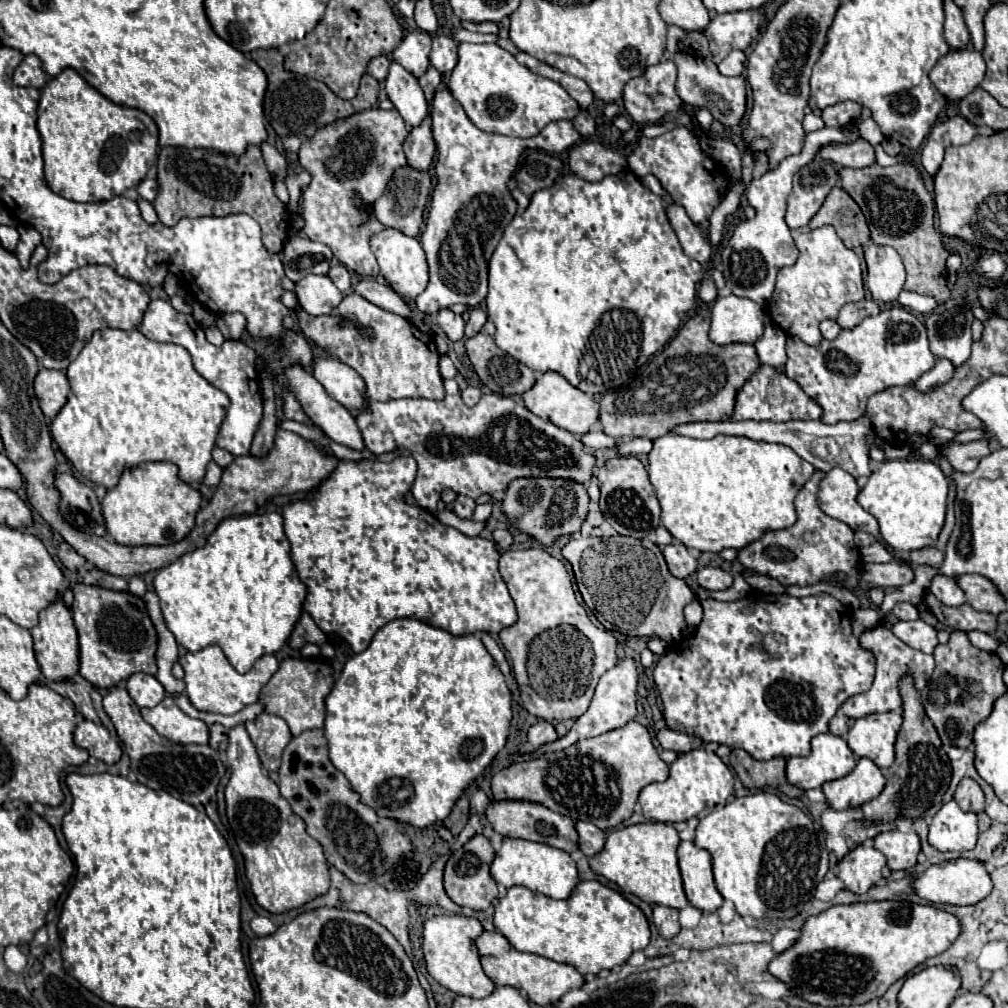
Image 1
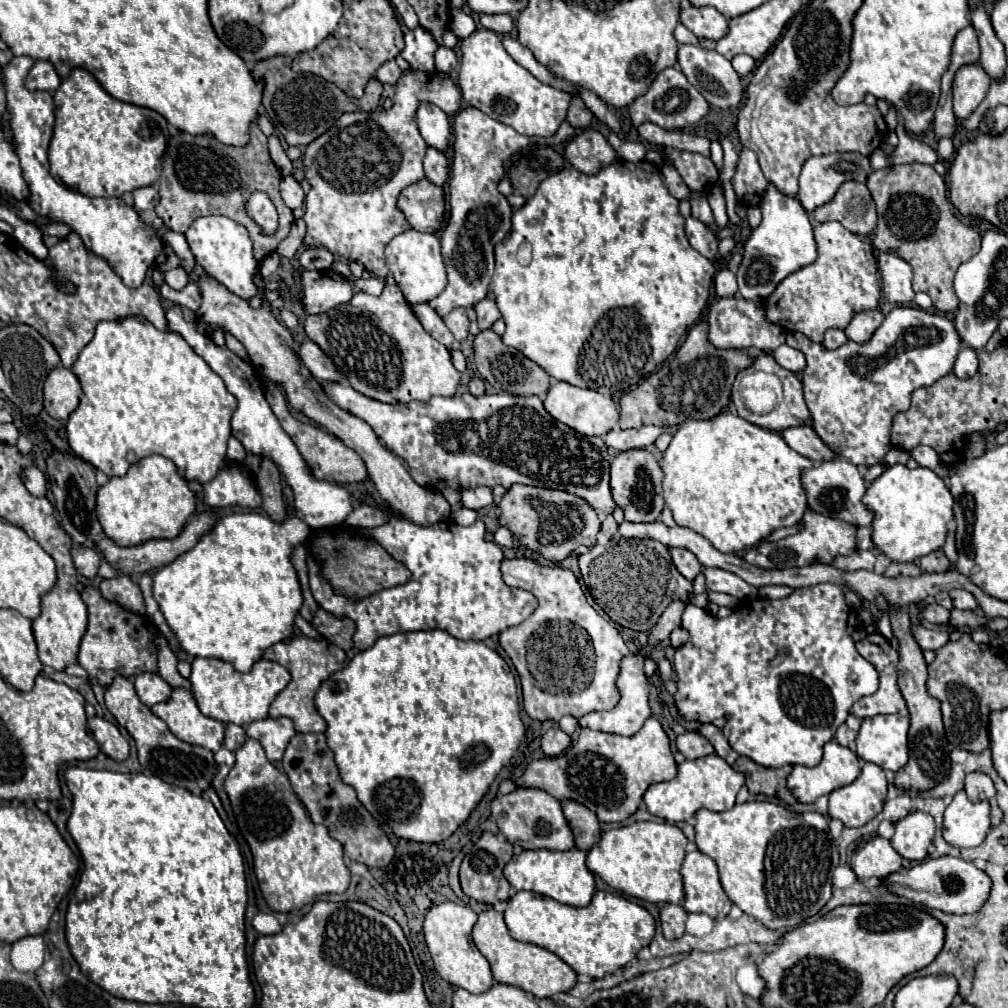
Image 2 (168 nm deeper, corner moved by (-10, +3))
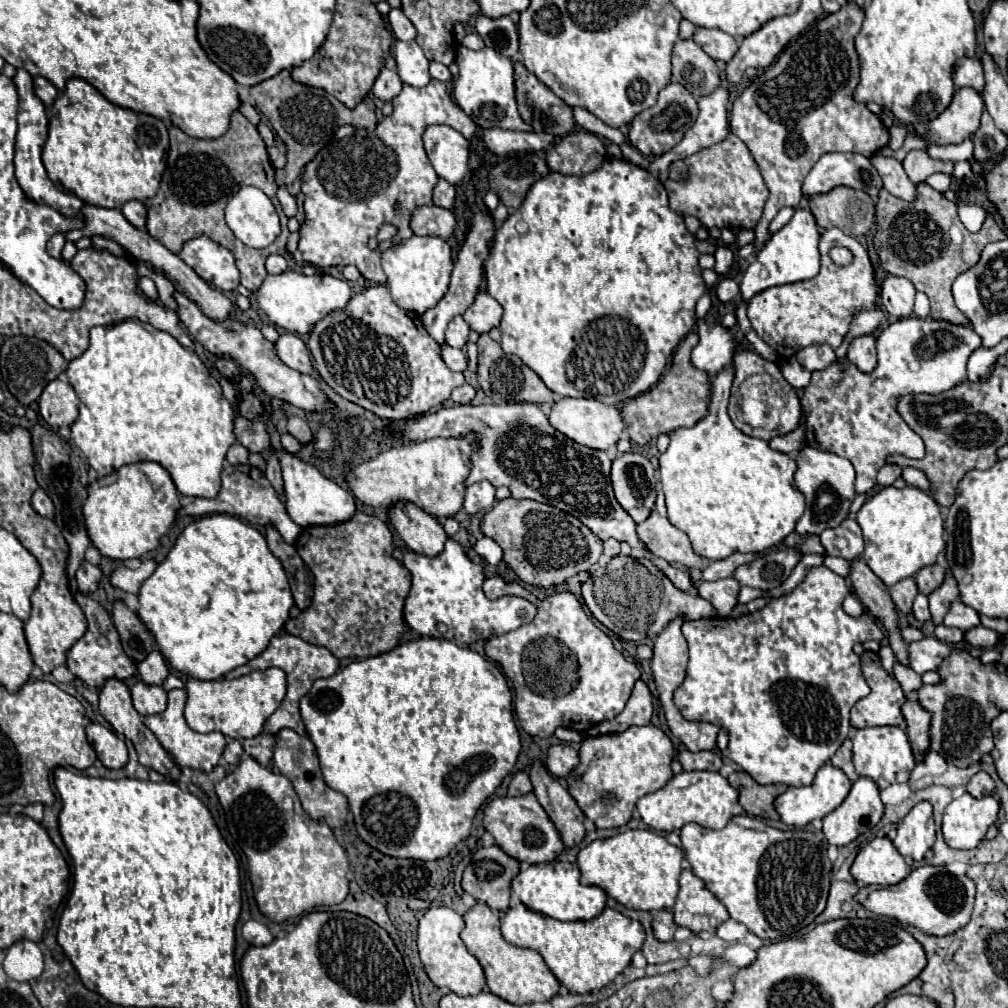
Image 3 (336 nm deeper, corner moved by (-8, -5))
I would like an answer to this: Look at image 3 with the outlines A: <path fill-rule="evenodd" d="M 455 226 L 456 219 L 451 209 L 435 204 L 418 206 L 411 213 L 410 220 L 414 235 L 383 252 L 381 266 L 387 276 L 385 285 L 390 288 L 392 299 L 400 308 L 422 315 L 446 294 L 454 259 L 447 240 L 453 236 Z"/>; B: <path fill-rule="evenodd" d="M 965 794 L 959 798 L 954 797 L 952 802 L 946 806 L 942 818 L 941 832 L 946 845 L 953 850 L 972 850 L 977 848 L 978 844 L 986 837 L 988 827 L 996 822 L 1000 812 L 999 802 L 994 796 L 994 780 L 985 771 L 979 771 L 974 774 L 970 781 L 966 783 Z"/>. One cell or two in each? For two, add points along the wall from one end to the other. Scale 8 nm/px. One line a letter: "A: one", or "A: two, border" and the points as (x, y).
A: two, border (414, 235), (433, 235), (446, 240)
B: two, border (967, 793), (976, 798), (984, 795), (993, 795)

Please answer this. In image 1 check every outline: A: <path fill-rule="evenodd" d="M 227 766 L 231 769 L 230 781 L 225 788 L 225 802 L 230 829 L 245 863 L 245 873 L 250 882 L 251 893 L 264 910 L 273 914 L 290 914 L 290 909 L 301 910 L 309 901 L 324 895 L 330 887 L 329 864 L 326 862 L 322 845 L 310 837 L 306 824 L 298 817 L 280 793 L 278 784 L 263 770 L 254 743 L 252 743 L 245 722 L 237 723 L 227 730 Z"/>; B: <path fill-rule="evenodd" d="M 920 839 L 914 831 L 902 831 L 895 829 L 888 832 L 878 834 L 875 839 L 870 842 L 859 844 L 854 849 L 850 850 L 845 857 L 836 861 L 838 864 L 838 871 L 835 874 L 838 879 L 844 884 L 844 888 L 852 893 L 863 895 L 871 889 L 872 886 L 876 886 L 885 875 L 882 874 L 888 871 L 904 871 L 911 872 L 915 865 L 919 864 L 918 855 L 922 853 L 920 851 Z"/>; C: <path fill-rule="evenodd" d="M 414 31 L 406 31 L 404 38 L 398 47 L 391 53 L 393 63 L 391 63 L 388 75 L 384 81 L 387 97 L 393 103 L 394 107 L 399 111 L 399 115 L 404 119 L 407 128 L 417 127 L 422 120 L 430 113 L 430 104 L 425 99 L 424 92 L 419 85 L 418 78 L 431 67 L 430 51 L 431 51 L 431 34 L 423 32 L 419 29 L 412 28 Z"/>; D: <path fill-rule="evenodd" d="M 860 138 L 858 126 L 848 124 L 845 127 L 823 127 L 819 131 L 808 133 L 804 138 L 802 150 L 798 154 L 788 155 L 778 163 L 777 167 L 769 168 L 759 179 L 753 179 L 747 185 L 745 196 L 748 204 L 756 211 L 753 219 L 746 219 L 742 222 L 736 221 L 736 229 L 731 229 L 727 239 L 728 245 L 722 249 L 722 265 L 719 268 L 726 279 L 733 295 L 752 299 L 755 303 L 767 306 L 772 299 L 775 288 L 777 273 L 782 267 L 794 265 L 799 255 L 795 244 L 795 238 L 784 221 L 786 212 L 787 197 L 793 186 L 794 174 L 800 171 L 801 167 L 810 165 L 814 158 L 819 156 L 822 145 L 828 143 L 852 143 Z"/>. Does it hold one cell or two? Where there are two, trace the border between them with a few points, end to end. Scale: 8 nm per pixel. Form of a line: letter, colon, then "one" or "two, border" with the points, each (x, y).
A: one
B: two, border (871, 842), (885, 858), (886, 868)
C: two, border (395, 62), (401, 64), (417, 78)
D: one

